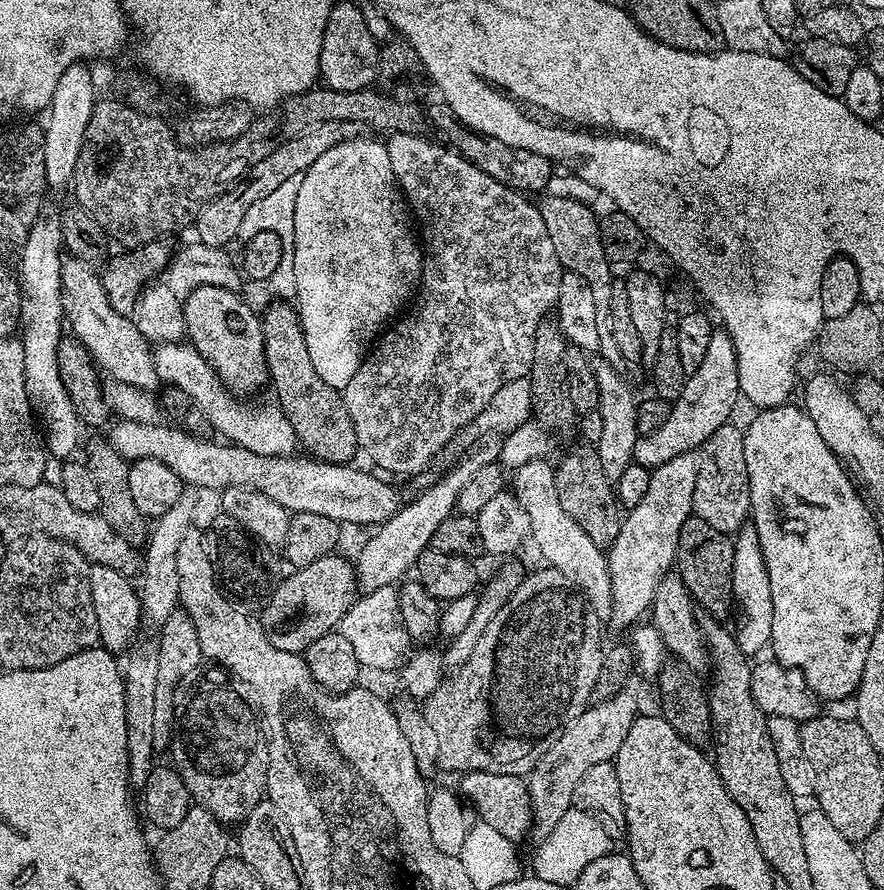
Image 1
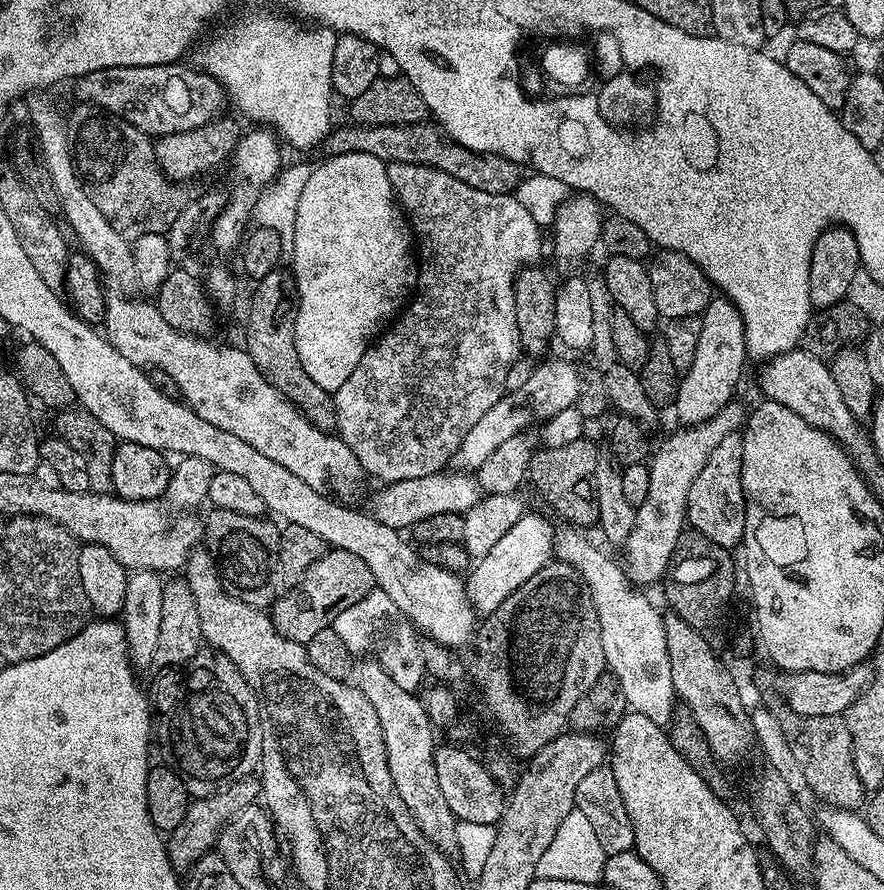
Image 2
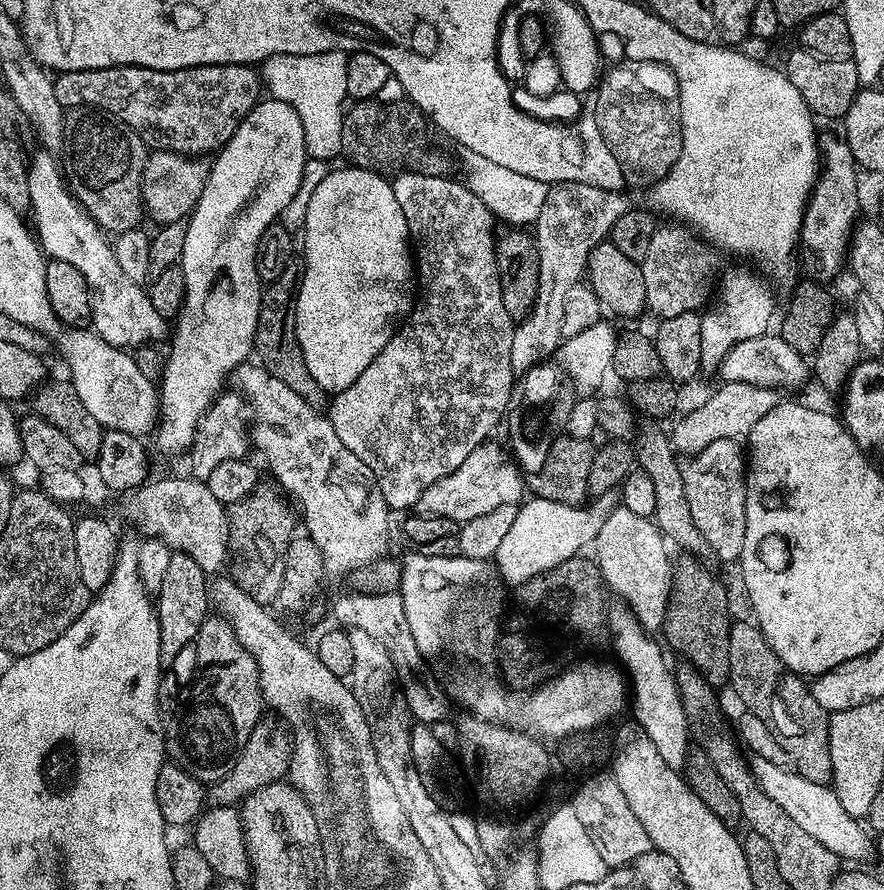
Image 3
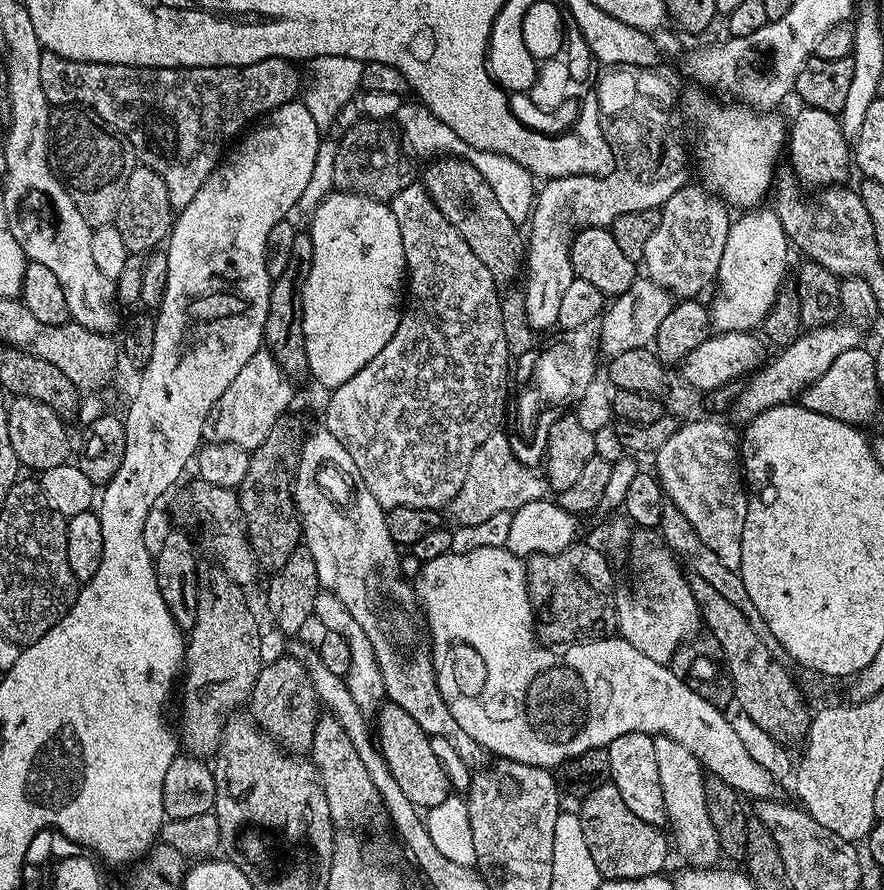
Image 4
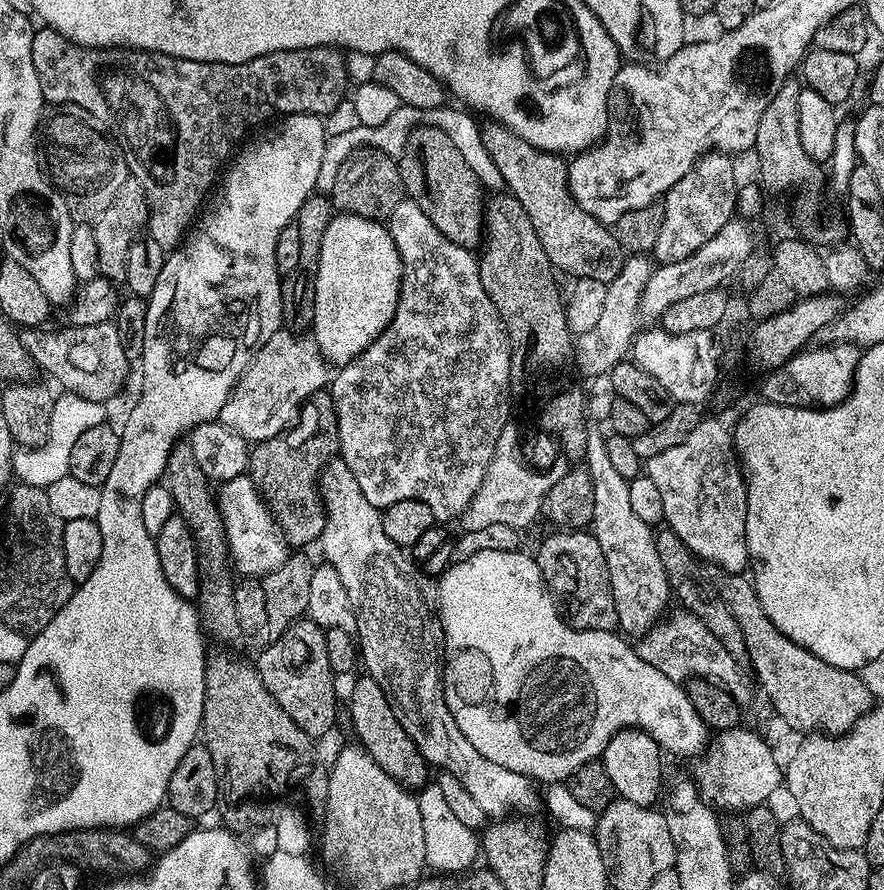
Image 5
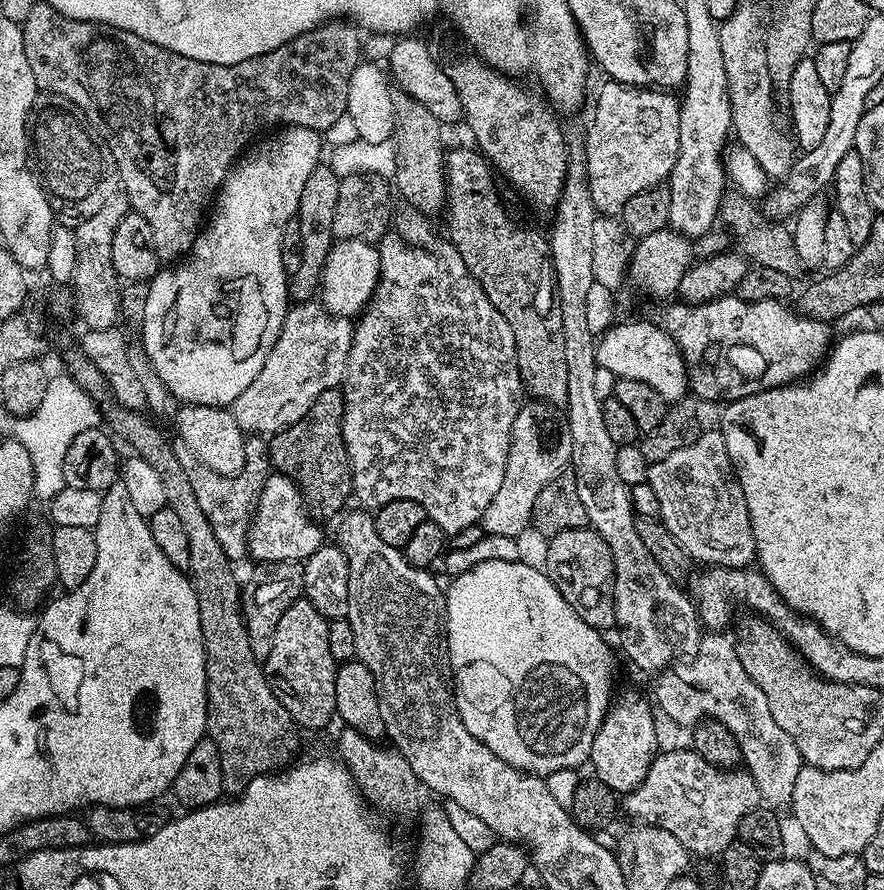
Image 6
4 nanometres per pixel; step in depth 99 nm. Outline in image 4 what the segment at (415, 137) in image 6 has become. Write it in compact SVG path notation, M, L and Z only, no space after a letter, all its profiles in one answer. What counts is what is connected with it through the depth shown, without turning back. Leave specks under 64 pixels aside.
M436 158L424 172L422 183L432 196L432 201L440 207L444 217L466 238L466 242L478 258L490 270L497 285L508 286L516 275L521 275L525 267L526 240L521 229L510 220L501 203L494 196L490 183L474 165L466 159Z

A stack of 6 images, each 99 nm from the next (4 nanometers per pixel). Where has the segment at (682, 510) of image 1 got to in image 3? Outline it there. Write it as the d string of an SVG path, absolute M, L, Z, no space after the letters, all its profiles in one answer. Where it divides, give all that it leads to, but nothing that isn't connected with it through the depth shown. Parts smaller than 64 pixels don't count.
M746 382L721 383L719 387L713 396L706 397L693 412L686 413L670 428L672 446L677 453L695 454L710 446L710 442L743 441L750 434L750 430L754 430L754 425L782 402L781 393L775 388L754 386Z

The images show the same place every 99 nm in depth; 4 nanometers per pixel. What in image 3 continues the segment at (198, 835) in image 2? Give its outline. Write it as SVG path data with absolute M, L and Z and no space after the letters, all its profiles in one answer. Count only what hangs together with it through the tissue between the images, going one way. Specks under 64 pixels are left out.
M262 718L256 723L250 738L246 738L240 755L225 771L222 779L207 789L206 800L209 805L239 805L245 796L262 786L277 783L277 780L287 773L288 764L292 761L292 738L287 727L279 726L280 728L276 728L277 721L272 720Z

